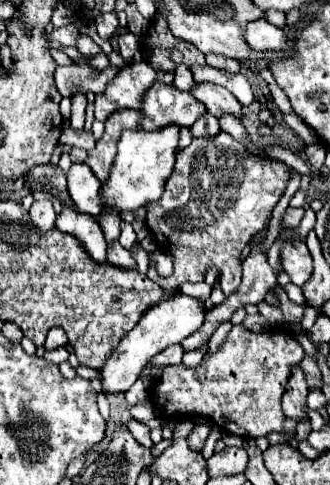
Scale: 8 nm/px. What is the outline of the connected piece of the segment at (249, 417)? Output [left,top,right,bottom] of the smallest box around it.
[152,325,304,437]

